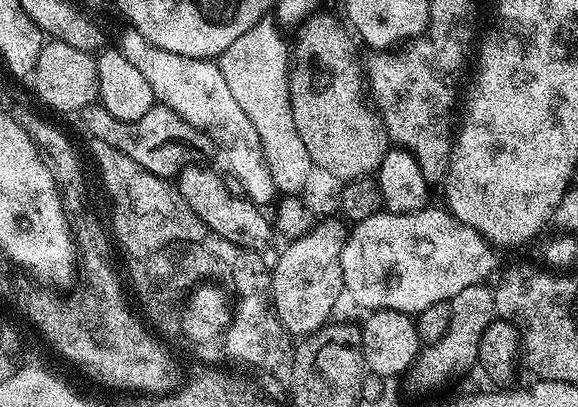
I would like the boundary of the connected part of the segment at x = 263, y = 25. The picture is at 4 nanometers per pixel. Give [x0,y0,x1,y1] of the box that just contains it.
[217,17,312,195]

